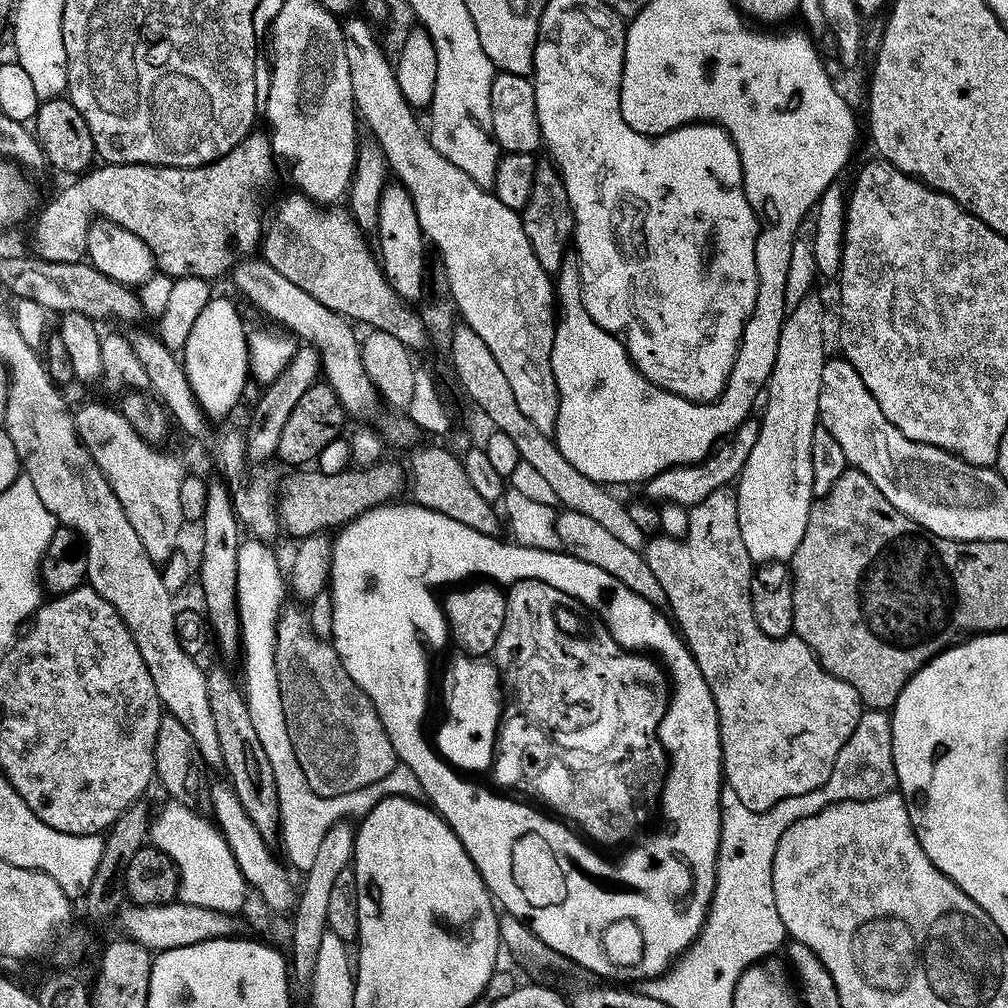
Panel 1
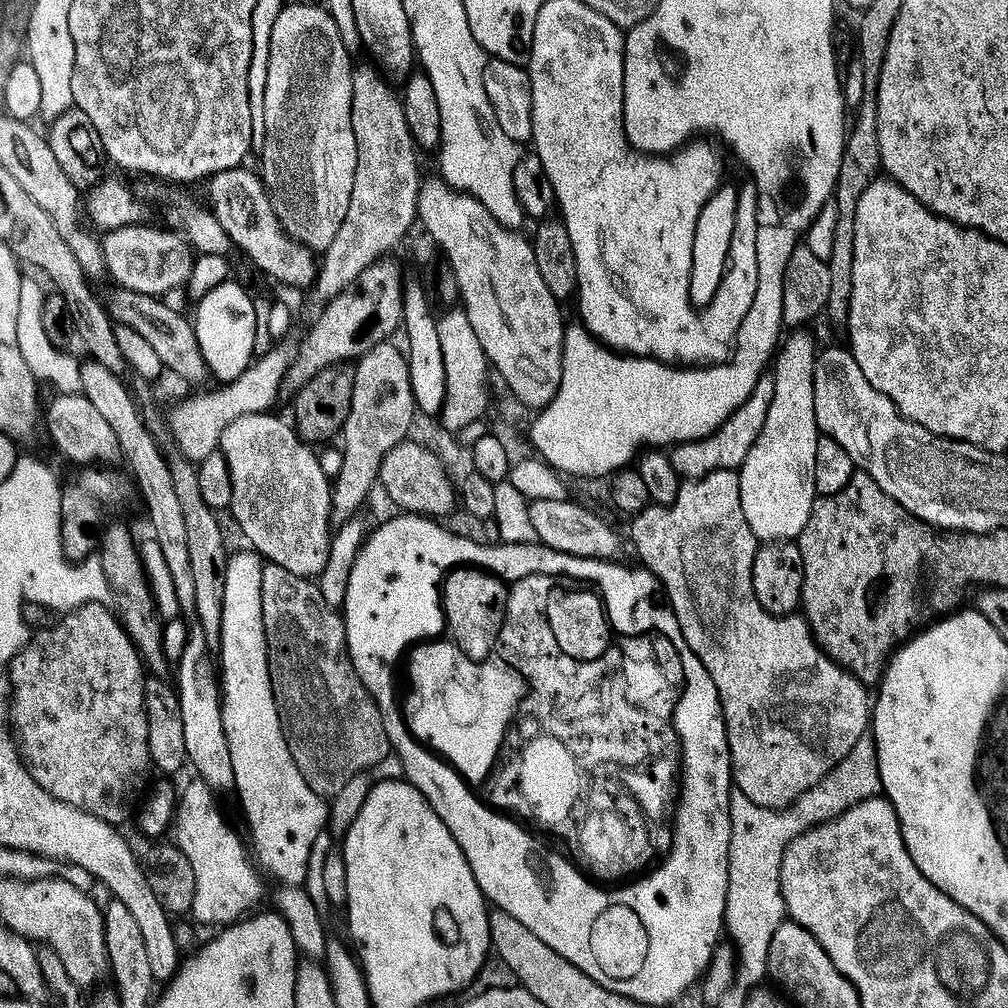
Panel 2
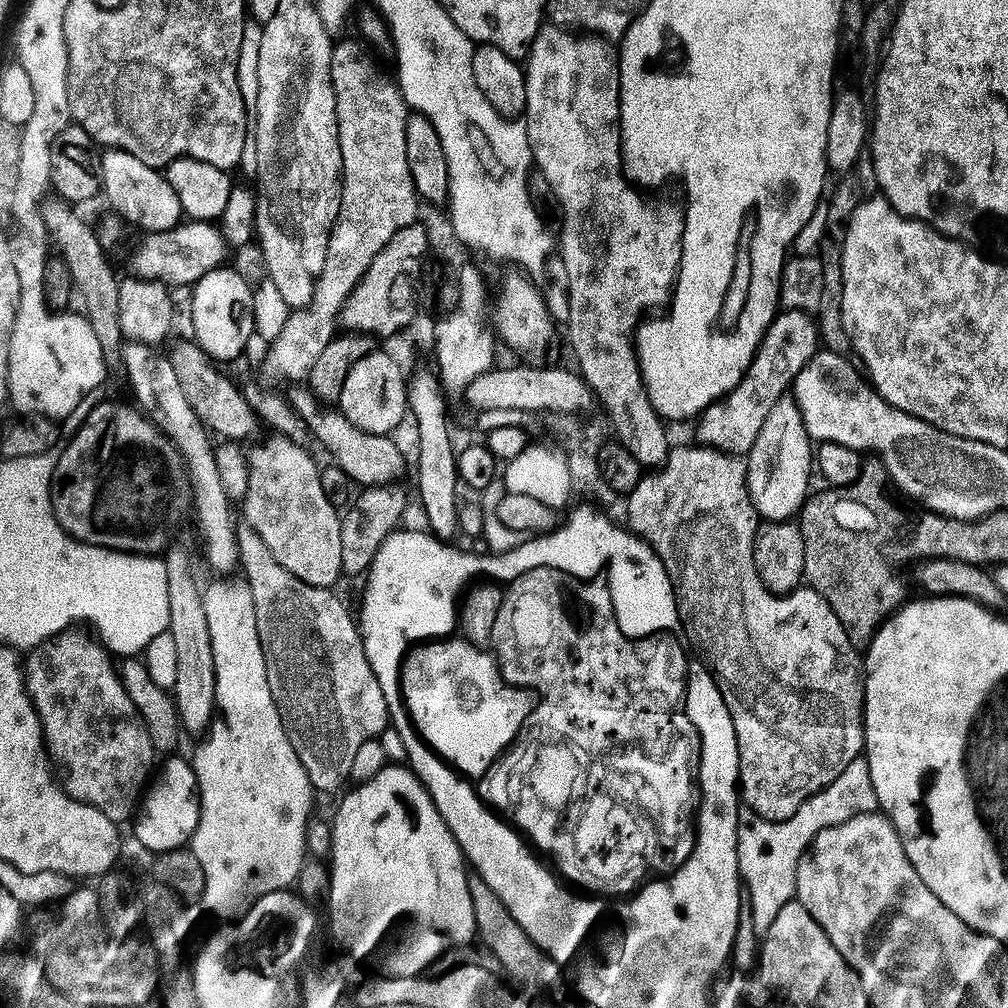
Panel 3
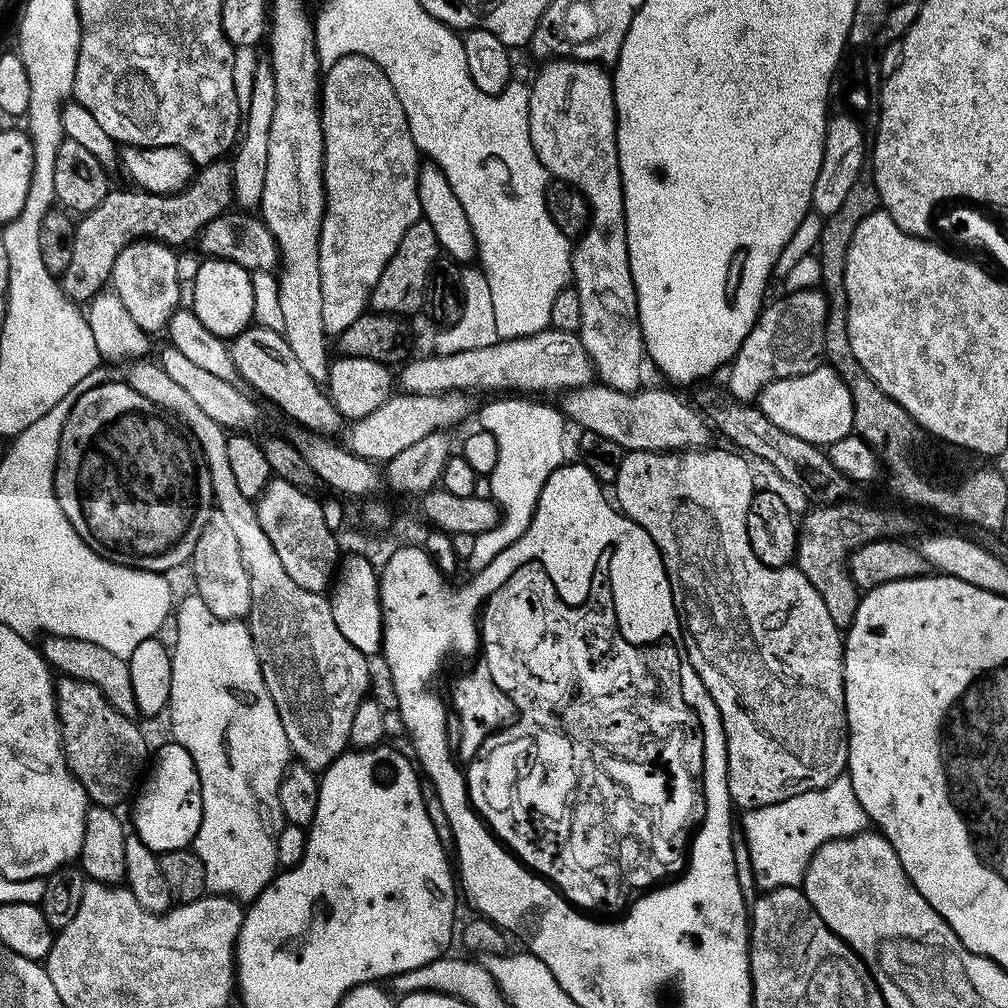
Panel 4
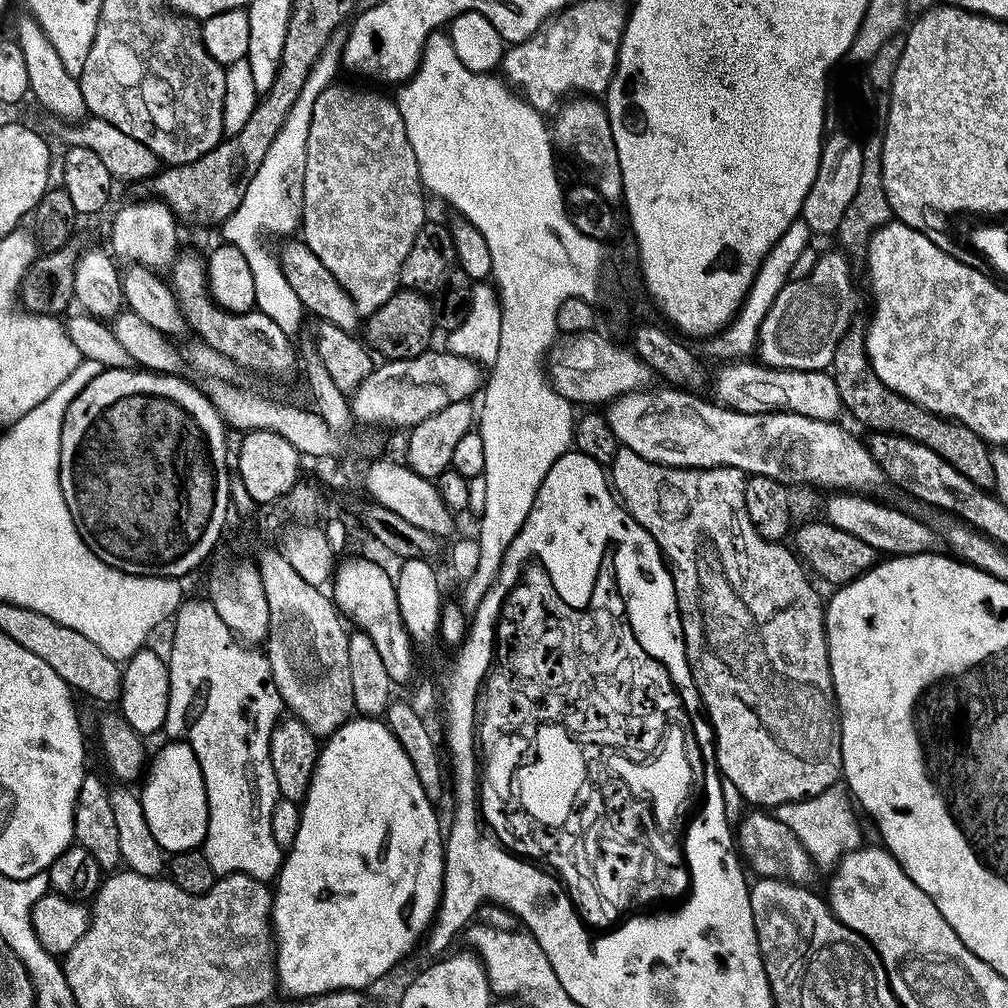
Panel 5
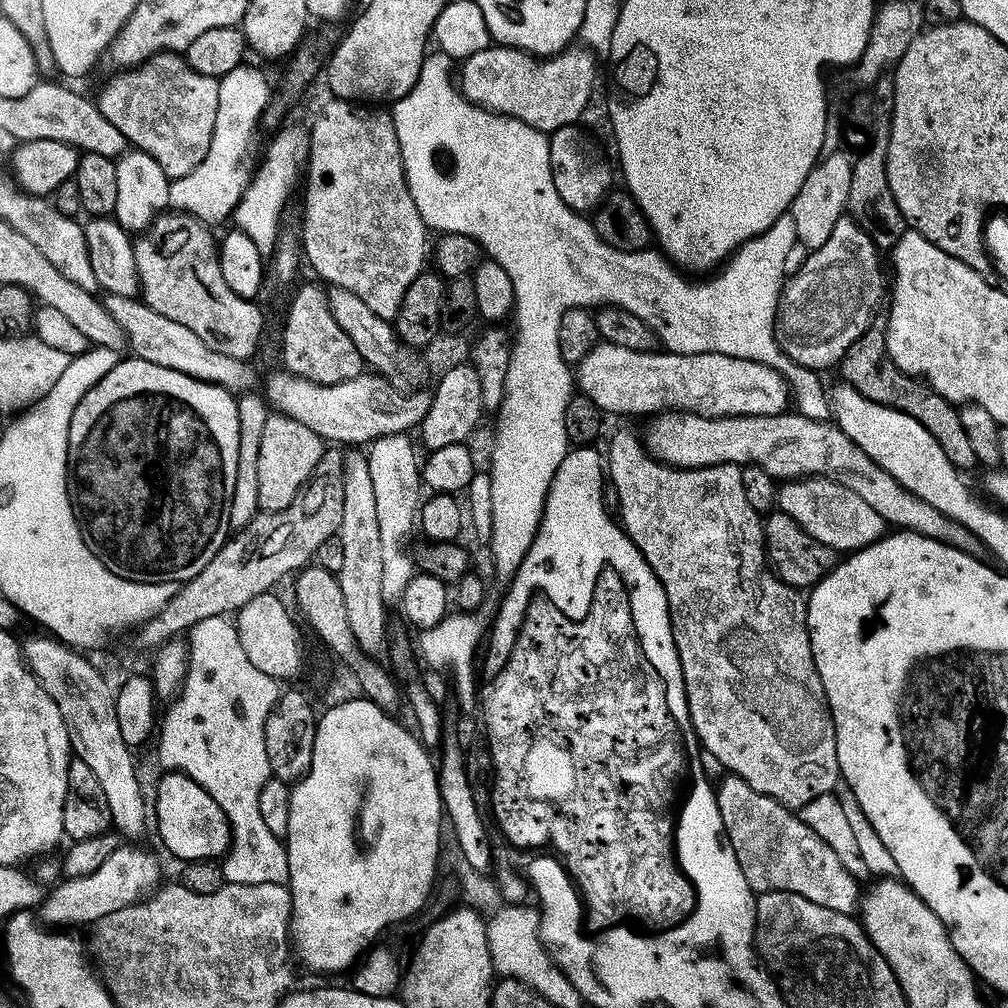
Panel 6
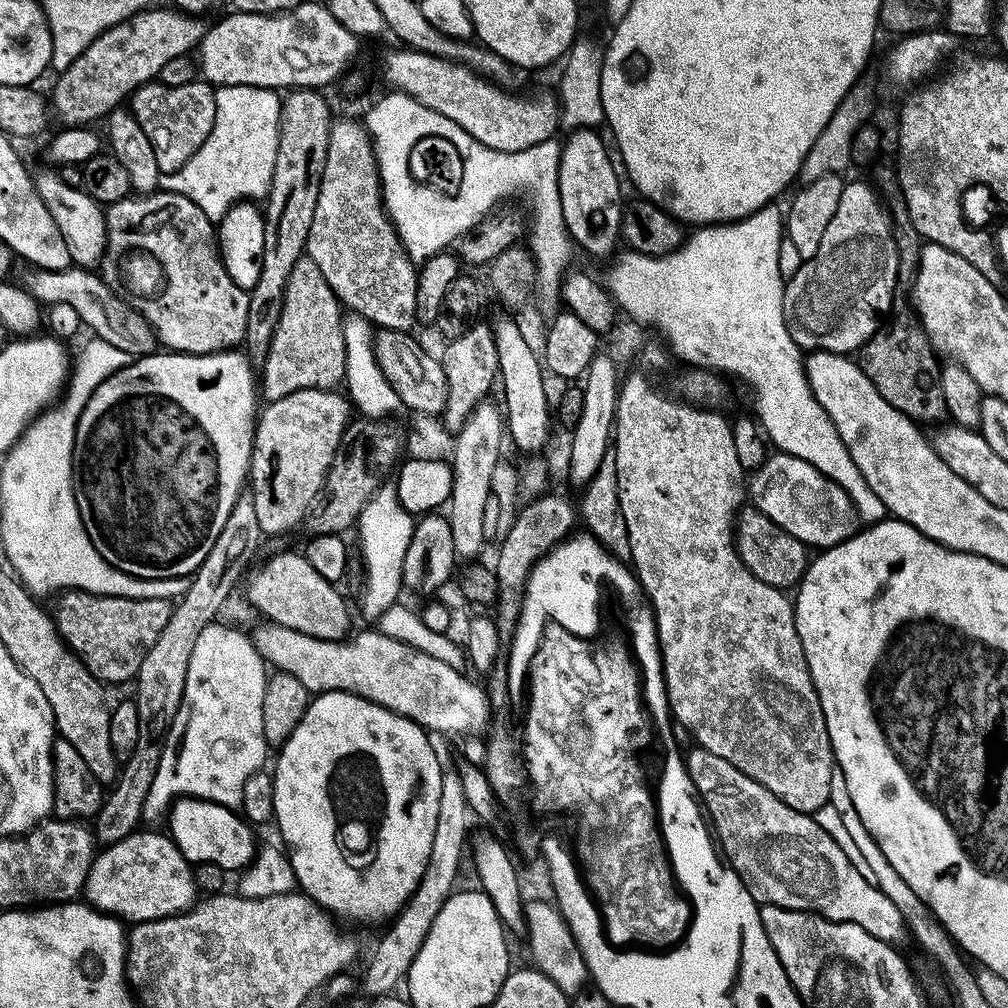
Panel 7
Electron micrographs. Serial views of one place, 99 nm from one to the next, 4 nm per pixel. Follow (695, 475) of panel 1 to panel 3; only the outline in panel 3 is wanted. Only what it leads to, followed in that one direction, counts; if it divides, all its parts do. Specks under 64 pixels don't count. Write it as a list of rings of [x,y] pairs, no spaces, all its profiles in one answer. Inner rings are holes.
[[[781,311],[764,331],[760,347],[752,357],[752,365],[744,371],[738,386],[700,413],[695,443],[705,448],[717,448],[729,456],[747,457],[754,446],[754,438],[758,438],[758,430],[762,430],[762,422],[766,422],[766,414],[770,414],[770,406],[793,387],[797,374],[808,367],[817,351],[817,321],[806,312]]]

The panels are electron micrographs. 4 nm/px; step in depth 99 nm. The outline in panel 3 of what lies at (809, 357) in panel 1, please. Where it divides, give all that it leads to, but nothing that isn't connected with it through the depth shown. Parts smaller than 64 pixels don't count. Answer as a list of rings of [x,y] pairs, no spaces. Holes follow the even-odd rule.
[[[791,395],[781,396],[778,402],[774,402],[774,406],[770,406],[770,414],[766,414],[766,422],[762,422],[762,430],[758,430],[758,438],[754,438],[754,446],[748,451],[746,463],[748,493],[757,513],[765,521],[791,521],[810,495],[808,475],[813,475],[814,472],[814,444],[804,429],[800,406]]]

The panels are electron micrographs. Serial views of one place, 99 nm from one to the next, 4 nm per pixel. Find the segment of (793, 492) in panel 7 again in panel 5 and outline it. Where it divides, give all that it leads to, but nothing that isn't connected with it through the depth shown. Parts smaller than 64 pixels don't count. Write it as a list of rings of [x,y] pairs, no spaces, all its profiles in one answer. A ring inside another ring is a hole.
[[[832,494],[824,504],[823,519],[827,523],[838,526],[838,530],[846,530],[846,534],[854,534],[854,538],[862,538],[866,546],[874,546],[878,554],[888,556],[908,556],[912,552],[934,552],[941,547],[942,536],[928,524],[923,524],[916,516],[903,512],[900,508],[891,508],[888,504],[879,504],[864,494]]]

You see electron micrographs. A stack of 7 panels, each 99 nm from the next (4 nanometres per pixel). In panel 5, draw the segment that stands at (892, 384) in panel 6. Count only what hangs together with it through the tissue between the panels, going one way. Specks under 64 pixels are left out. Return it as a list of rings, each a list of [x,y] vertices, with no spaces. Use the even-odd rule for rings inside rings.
[[[854,322],[839,340],[830,369],[843,409],[847,413],[850,412],[854,419],[866,424],[867,429],[904,435],[927,446],[940,457],[946,458],[959,473],[970,478],[970,482],[974,482],[980,488],[991,489],[994,482],[994,466],[987,463],[987,449],[982,446],[976,448],[978,437],[968,427],[936,416],[933,412],[910,402],[905,396],[890,390],[873,370],[865,350],[866,330],[859,324]]]

